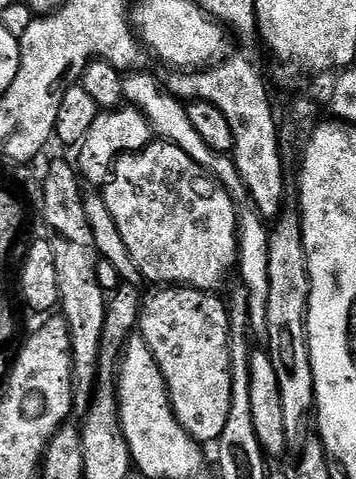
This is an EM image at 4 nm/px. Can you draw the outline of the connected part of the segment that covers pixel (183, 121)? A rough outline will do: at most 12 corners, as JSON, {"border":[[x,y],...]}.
{"border":[[148,71],[123,100],[229,191],[250,328],[266,330],[269,225],[228,154],[193,128],[187,105]]}

